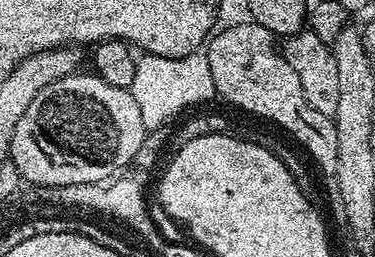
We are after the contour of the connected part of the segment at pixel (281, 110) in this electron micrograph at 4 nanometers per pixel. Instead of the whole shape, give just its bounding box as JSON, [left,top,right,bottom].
[205,21,337,177]

